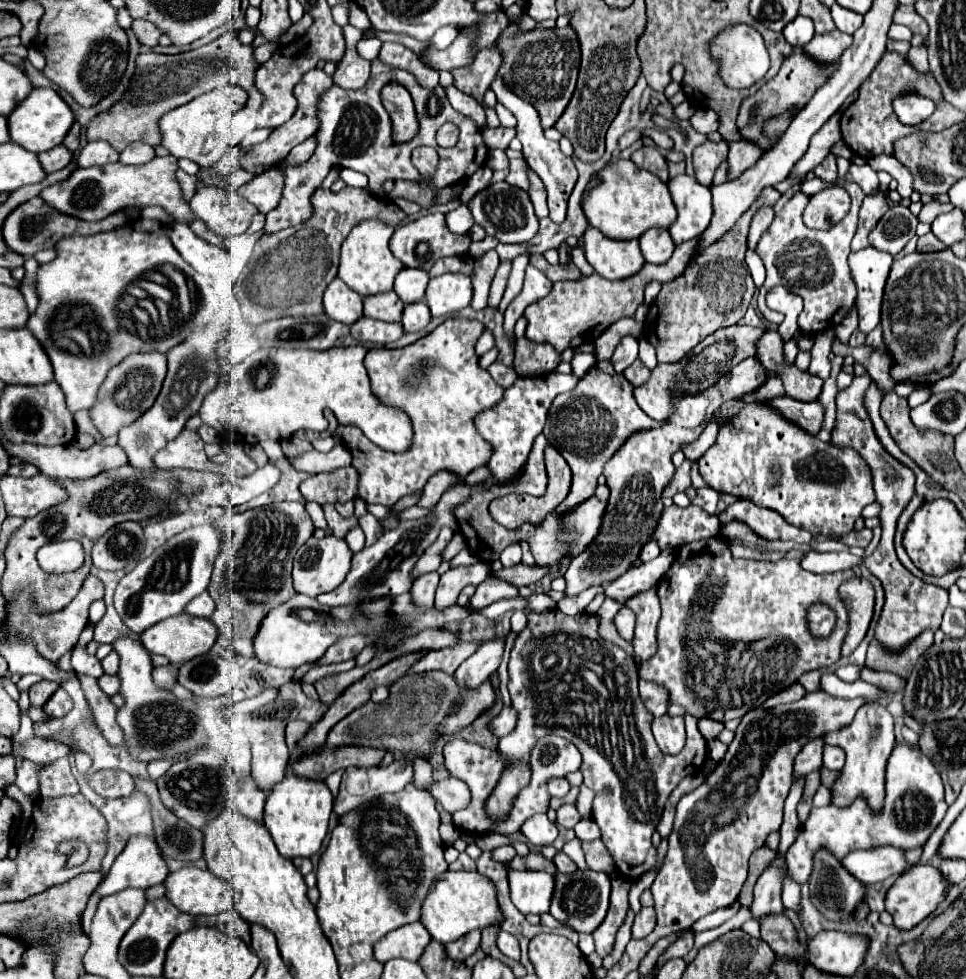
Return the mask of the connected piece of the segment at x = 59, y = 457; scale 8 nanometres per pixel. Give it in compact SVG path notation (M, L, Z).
M89 410L83 412L75 412L75 424L81 432L87 432L91 436L95 436L95 446L87 448L87 450L79 450L79 448L47 448L47 446L31 446L31 444L11 444L11 442L3 442L3 448L7 450L9 456L15 456L23 462L29 462L33 466L39 468L41 474L51 476L51 478L91 478L97 476L103 470L111 470L111 468L119 468L123 464L127 464L127 454L123 452L123 448L119 446L101 446L103 436L99 436L99 430L95 430L95 424L91 422L91 414Z

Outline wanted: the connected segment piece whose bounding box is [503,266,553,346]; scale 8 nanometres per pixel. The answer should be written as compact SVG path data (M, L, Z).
M527 266L523 290L513 298L513 302L509 304L509 310L505 312L505 326L503 328L505 328L505 334L509 336L513 346L515 346L515 322L517 322L517 318L523 316L523 310L529 304L547 296L551 292L551 286L553 286L553 282L541 270Z

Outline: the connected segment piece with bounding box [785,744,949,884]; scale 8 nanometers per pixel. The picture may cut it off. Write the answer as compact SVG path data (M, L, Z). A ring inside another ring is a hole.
M897 744L887 762L885 774L885 804L879 812L871 810L863 798L857 798L851 806L823 806L813 808L803 830L787 850L787 866L791 880L797 884L809 882L813 860L819 850L843 858L845 854L859 848L875 846L899 846L901 850L923 848L933 830L945 818L947 802L943 798L943 782L931 760L921 754L919 746Z

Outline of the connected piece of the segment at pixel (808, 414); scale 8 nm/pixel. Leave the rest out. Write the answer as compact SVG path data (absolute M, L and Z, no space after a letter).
M779 396L771 398L771 406L775 406L775 410L783 414L783 418L795 422L795 426L805 430L807 434L817 434L821 428L823 408L819 402L799 402L789 396Z

